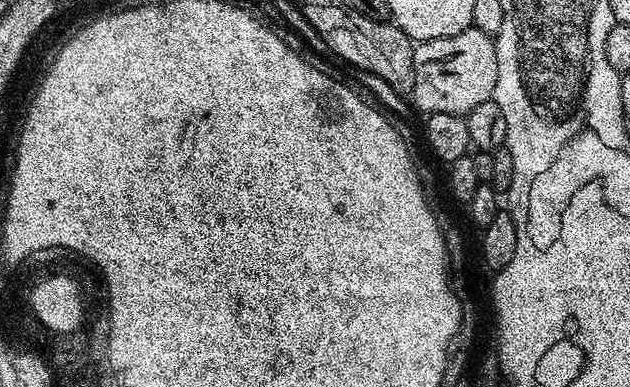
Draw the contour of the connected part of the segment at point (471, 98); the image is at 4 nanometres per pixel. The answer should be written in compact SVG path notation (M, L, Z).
M473 28L464 32L456 32L456 36L444 36L440 40L419 42L414 48L414 92L412 101L423 110L423 115L429 116L436 112L468 115L474 108L485 101L493 99L496 88L496 48L495 39L489 34Z

